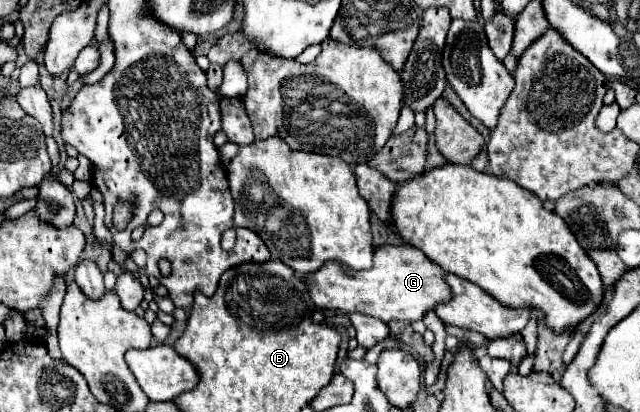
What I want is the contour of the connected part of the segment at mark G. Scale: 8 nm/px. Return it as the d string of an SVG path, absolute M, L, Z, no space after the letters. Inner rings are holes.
M403 243L403 245L375 247L373 267L371 269L355 271L355 269L349 269L347 265L341 265L339 261L327 261L321 269L309 273L303 281L307 285L307 291L309 291L311 299L313 299L313 303L319 309L335 309L335 311L343 311L343 313L363 313L363 315L377 317L377 319L381 319L385 323L389 323L393 319L413 323L413 321L423 319L423 315L427 311L431 311L437 303L449 301L451 291L449 291L447 283L443 281L443 273L445 271L437 263L433 263L423 251L419 251L413 245Z

